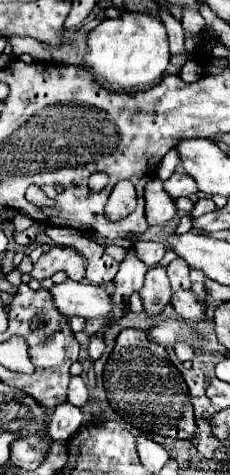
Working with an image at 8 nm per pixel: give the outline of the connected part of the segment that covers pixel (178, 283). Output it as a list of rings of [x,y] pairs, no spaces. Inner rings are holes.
[[[175,258],[169,266],[167,266],[167,274],[171,280],[171,290],[179,292],[179,290],[189,290],[191,282],[189,282],[189,266],[183,258]]]

